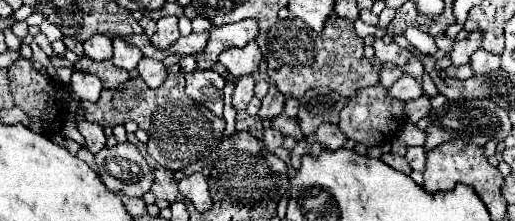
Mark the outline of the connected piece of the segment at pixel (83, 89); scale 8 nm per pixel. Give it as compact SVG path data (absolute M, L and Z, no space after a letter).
M73 71L71 89L81 101L93 101L95 103L99 99L103 85L95 75L89 75L89 73L83 73L83 71Z

